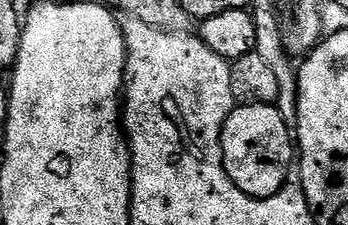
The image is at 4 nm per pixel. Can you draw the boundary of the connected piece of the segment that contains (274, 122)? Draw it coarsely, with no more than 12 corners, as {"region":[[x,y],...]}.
{"region":[[272,104],[234,107],[221,135],[231,182],[267,200],[295,164]]}

